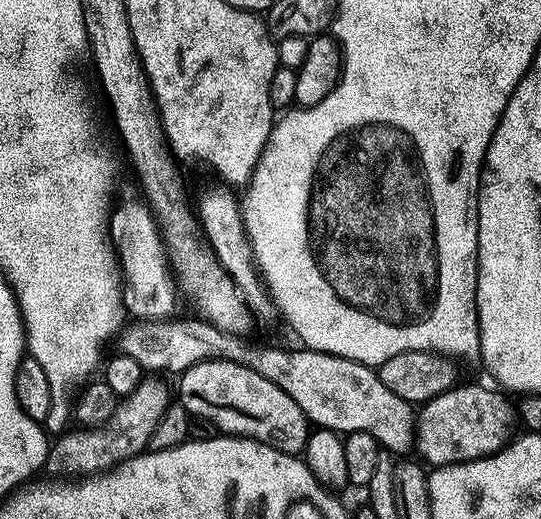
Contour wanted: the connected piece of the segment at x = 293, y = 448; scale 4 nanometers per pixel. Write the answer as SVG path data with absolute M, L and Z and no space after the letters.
M207 360L179 373L178 380L178 400L189 417L210 418L217 430L230 436L247 436L250 440L269 444L283 452L303 453L310 422L302 410L298 410L298 402L294 402L286 390L278 390L274 382L262 378L262 374L234 362Z

